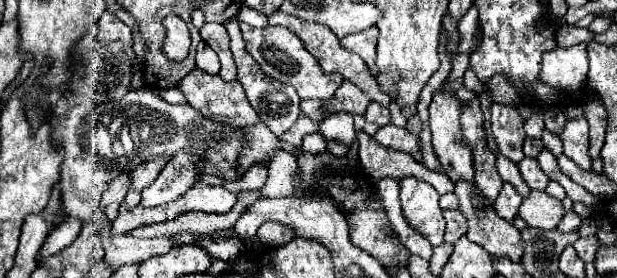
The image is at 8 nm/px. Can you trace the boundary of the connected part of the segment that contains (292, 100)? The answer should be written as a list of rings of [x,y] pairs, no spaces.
[[[234,17],[230,19],[230,23],[226,23],[226,29],[228,29],[228,35],[232,39],[232,55],[234,55],[234,61],[236,61],[236,67],[238,67],[238,81],[242,83],[244,91],[246,91],[246,97],[250,101],[250,105],[254,107],[254,111],[258,113],[260,121],[264,121],[268,125],[268,129],[274,133],[274,135],[282,135],[286,133],[298,119],[300,115],[300,99],[298,99],[298,93],[294,87],[290,85],[284,85],[276,79],[270,79],[268,75],[262,73],[262,69],[258,67],[258,63],[246,53],[246,47],[244,47],[244,39],[242,39],[242,33],[240,33],[240,21]]]

